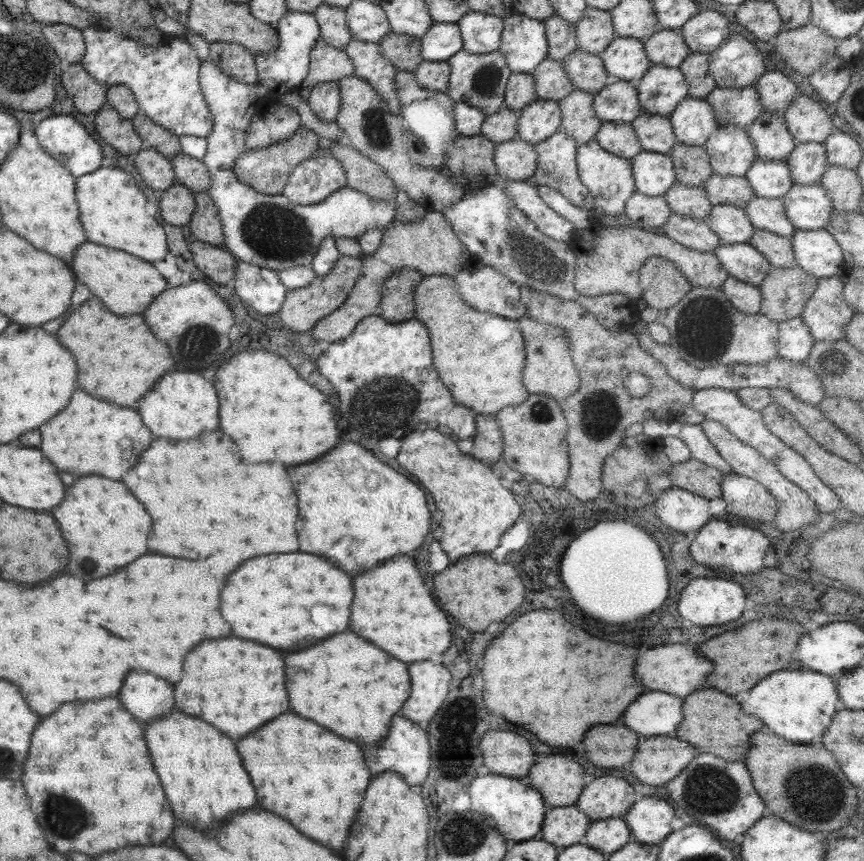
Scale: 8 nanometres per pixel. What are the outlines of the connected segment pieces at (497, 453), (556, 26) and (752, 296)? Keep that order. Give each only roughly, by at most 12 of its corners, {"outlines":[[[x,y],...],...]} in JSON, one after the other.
{"outlines":[[[475,417],[473,445],[468,452],[480,462],[502,456],[497,419]],[[542,21],[546,58],[561,61],[577,47],[574,23]],[[728,276],[721,290],[739,312],[760,309],[757,287]]]}

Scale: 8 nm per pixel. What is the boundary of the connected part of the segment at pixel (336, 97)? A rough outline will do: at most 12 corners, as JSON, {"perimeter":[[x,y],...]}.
{"perimeter":[[338,84],[313,86],[306,101],[319,121],[335,122],[341,106]]}

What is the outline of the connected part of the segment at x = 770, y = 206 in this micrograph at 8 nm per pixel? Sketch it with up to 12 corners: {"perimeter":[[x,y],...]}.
{"perimeter":[[755,197],[744,208],[755,229],[791,237],[781,199]]}

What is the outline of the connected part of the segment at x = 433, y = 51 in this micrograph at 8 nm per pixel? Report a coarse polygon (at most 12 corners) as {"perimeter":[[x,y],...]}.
{"perimeter":[[435,23],[420,38],[423,61],[462,49],[457,23]]}

